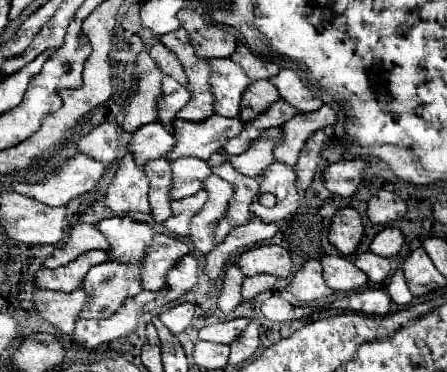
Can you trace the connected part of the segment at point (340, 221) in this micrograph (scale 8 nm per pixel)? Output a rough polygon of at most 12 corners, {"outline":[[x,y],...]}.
{"outline":[[356,209],[336,211],[328,241],[352,255],[362,239]]}

